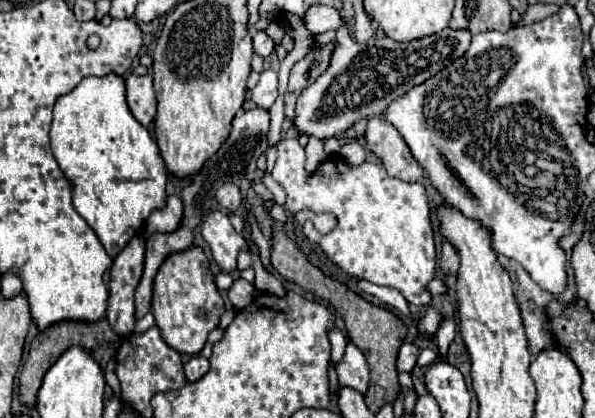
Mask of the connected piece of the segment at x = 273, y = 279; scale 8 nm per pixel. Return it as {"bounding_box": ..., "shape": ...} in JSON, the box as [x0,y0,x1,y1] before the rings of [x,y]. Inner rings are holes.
{"bounding_box":[252,245,286,295],"shape":[[[252,245],[252,267],[254,267],[254,271],[256,271],[256,279],[254,279],[254,287],[258,289],[258,291],[262,291],[262,293],[270,293],[270,295],[284,295],[286,293],[286,289],[284,289],[284,283],[276,277],[276,275],[272,275],[272,273],[268,273],[268,271],[264,271],[264,267],[262,267],[262,263],[260,263],[260,259],[258,259],[258,247],[256,245]]]}

